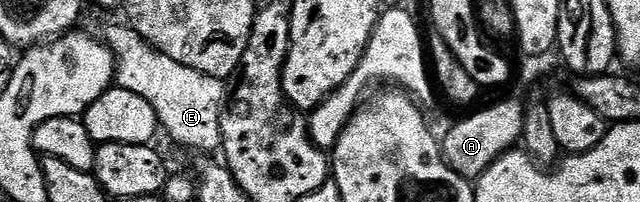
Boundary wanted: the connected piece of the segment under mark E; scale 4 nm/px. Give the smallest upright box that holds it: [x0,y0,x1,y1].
[105,29,225,153]

